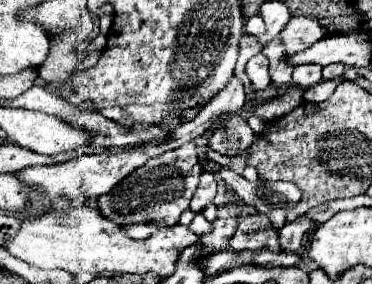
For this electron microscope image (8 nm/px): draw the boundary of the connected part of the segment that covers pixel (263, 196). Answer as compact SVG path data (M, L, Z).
M222 170L218 176L242 198L244 204L250 204L258 212L268 214L274 228L284 226L286 212L300 200L300 190L292 182L248 182L232 170Z

